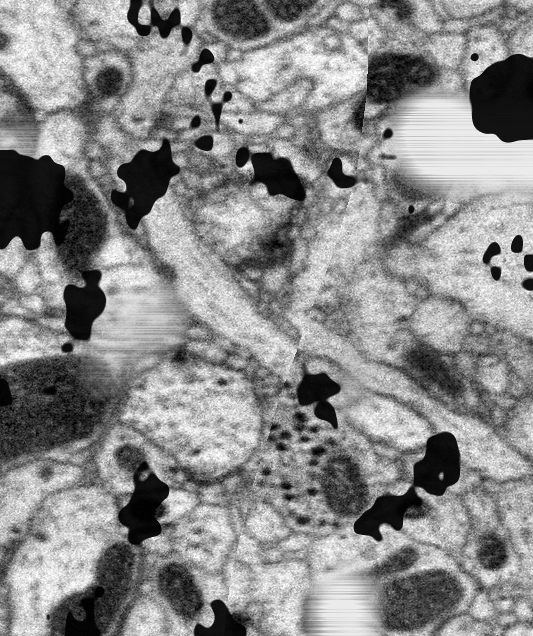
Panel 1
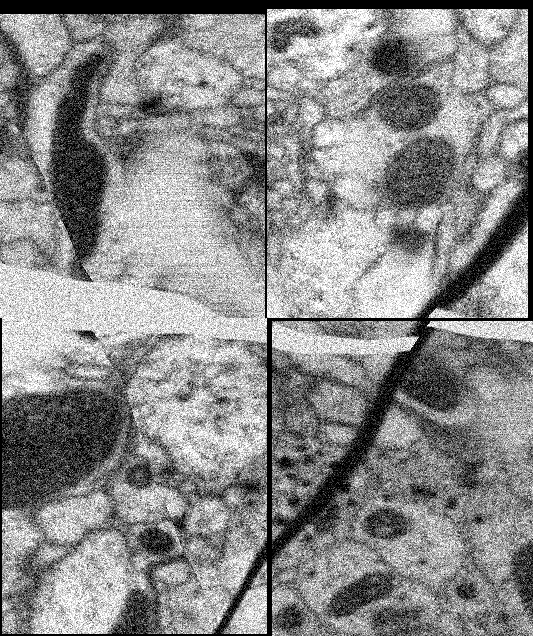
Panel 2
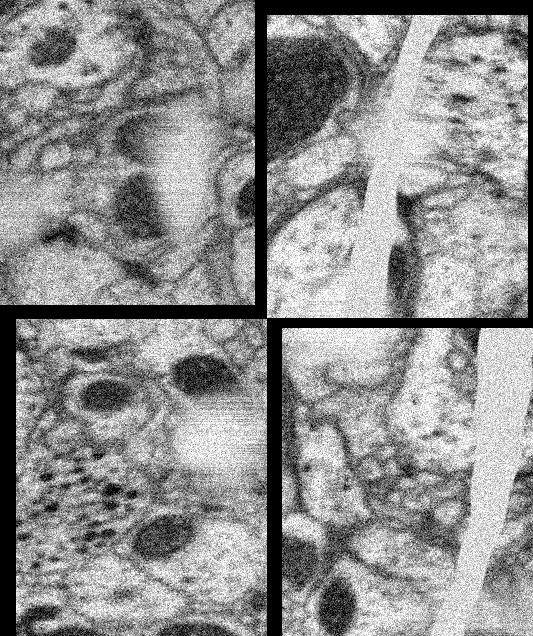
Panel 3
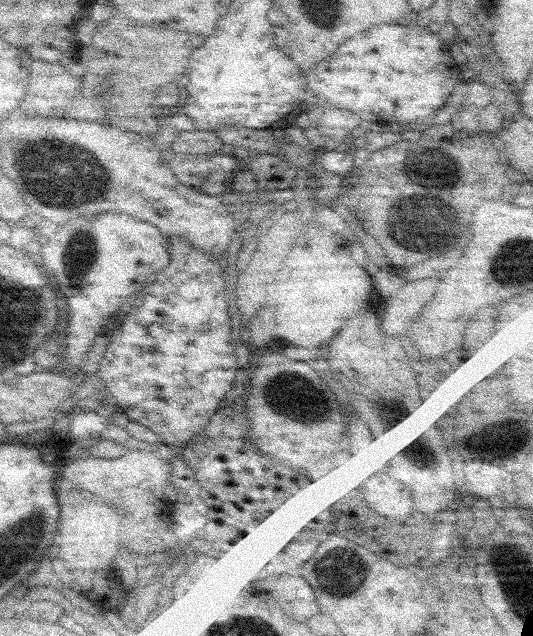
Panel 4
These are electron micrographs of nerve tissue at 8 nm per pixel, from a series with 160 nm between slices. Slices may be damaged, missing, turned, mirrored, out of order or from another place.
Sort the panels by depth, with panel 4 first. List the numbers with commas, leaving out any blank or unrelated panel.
4, 3, 2, 1

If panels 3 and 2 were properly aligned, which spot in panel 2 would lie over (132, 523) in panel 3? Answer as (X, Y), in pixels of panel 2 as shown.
(353, 510)

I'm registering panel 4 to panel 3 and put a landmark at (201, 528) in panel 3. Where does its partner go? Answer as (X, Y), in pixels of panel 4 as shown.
(373, 568)

